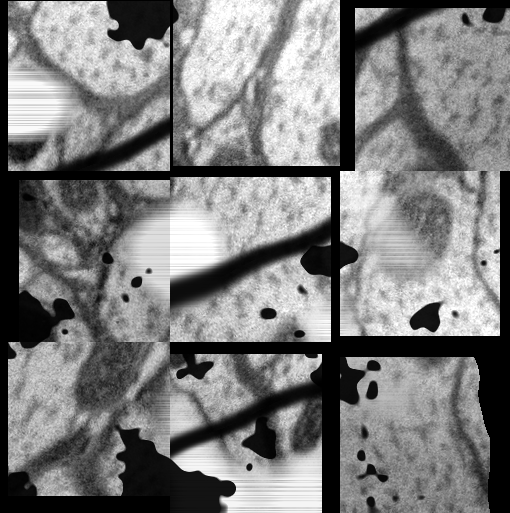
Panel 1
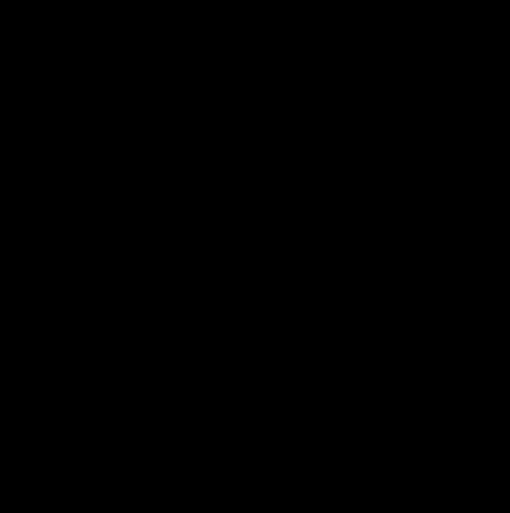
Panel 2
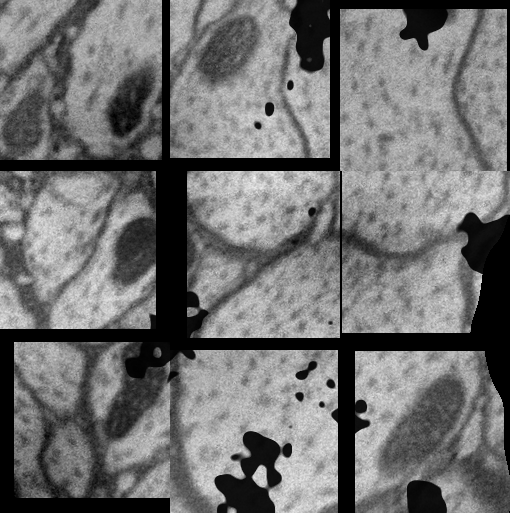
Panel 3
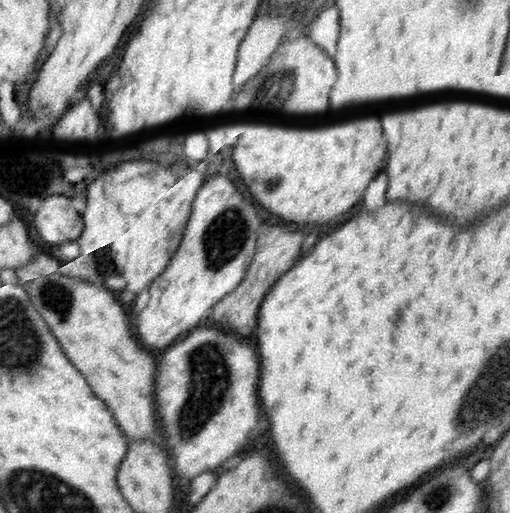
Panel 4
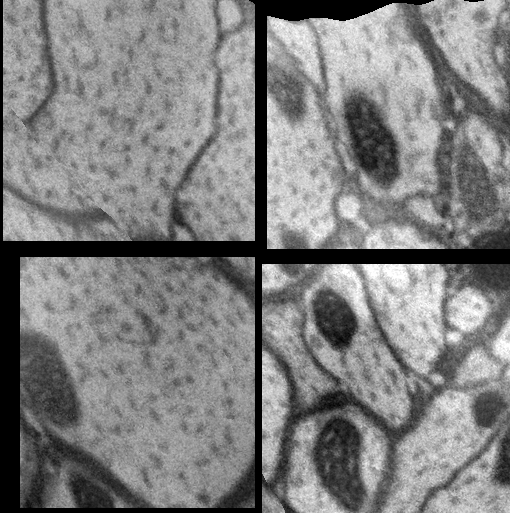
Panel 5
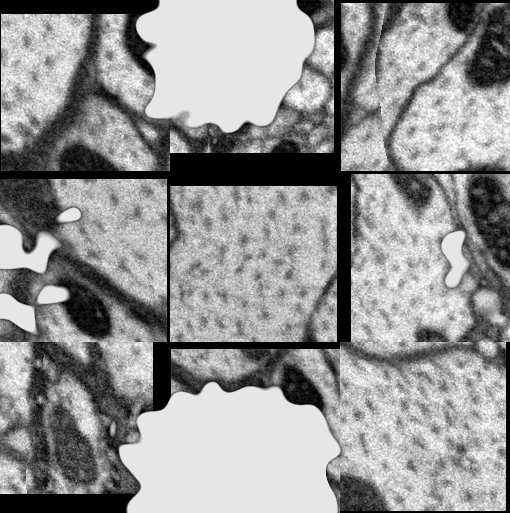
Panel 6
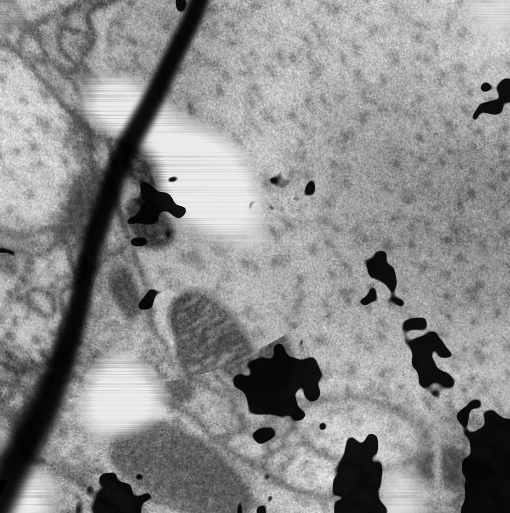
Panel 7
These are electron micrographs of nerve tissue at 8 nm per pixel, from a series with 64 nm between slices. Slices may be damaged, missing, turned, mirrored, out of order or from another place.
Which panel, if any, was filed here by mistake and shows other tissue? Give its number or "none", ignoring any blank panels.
7

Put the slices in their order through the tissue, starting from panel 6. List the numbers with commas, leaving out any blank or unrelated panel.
6, 5, 4, 3, 1

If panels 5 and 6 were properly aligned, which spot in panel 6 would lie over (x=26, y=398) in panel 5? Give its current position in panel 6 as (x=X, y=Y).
(x=12, y=215)

